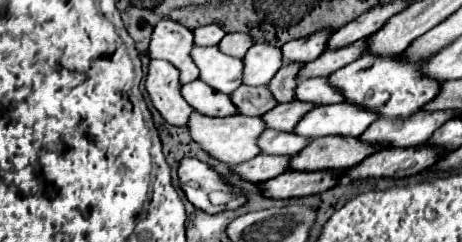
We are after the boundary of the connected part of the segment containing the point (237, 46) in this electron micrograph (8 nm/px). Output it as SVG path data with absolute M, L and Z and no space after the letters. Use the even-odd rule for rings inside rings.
M226 33L222 37L222 41L218 43L222 53L228 53L228 55L240 57L240 59L246 55L250 45L254 45L254 37L250 33Z

